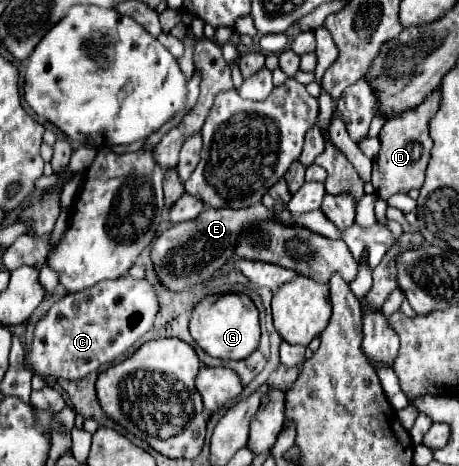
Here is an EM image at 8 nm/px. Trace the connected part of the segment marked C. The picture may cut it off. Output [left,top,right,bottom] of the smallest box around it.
[24,276,158,378]

